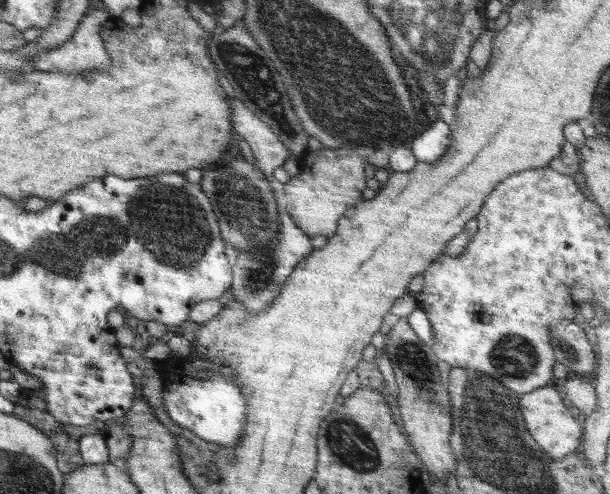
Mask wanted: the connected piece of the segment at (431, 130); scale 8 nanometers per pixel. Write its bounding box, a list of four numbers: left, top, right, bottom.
[411,119,452,163]

